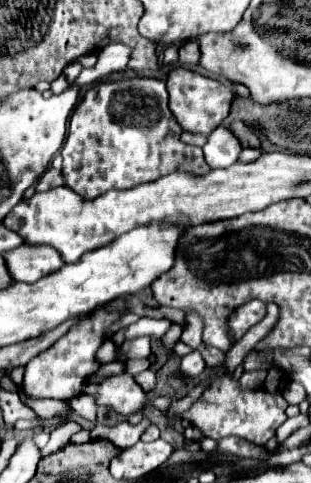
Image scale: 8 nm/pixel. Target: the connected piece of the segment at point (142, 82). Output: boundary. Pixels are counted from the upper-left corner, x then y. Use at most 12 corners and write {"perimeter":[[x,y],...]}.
{"perimeter":[[161,79],[105,81],[77,103],[63,179],[85,199],[173,171],[181,143]]}

